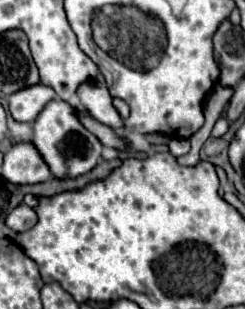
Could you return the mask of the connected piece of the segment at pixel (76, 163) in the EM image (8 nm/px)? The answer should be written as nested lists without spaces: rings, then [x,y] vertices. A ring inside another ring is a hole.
[[[52,99],[42,109],[38,119],[34,121],[32,143],[36,145],[40,155],[44,155],[44,161],[48,163],[50,171],[60,177],[78,177],[88,173],[100,161],[102,153],[102,143],[98,141],[98,137],[94,137],[88,129],[84,129],[84,125],[76,115],[76,109],[62,99]]]

